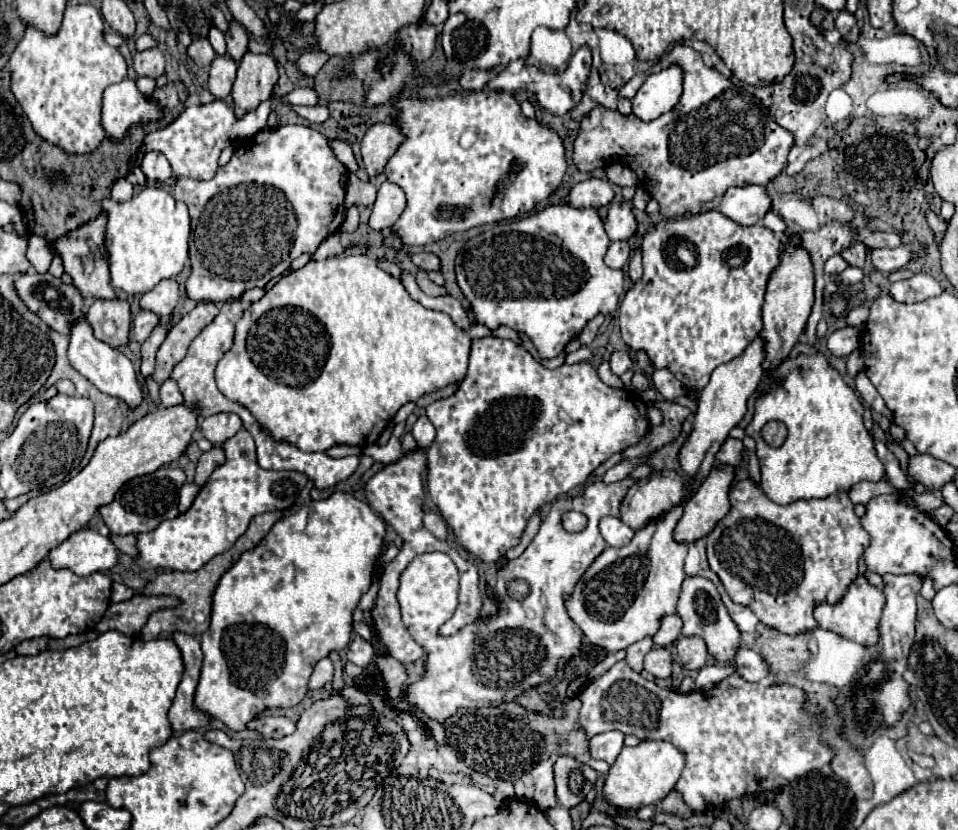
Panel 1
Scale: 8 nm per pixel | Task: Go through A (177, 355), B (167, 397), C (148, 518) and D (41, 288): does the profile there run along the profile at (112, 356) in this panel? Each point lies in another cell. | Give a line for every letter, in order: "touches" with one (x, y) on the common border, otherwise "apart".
A: apart
B: apart
C: apart
D: touches (72, 321)

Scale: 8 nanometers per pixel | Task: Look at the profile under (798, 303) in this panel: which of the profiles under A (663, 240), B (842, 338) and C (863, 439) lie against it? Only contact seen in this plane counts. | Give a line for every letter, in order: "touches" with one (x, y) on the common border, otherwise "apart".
A: touches (765, 292)
B: apart
C: touches (785, 359)

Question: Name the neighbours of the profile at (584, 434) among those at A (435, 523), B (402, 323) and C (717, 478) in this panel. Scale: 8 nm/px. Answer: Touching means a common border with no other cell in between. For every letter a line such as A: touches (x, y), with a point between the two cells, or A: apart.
A: touches (443, 519)
B: touches (468, 359)
C: apart

